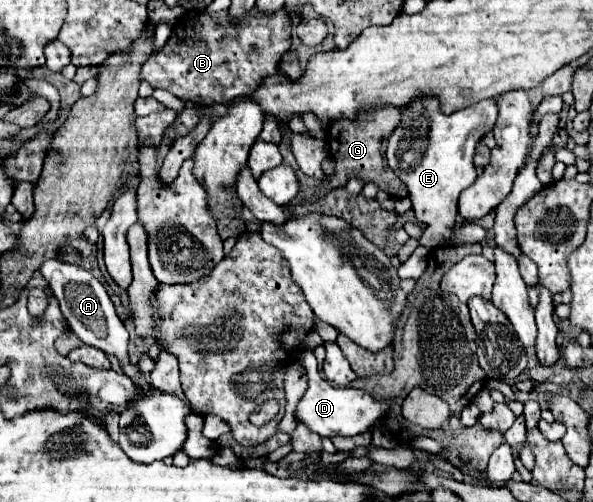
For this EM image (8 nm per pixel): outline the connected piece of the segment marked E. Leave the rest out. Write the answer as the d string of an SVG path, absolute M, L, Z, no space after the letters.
M435 95L413 99L413 103L401 107L401 123L385 139L385 157L389 167L407 185L409 199L417 221L425 225L419 243L427 249L449 245L451 227L457 217L457 199L475 177L473 155L475 147L485 133L495 127L499 115L499 103L495 97L459 109L451 115L441 111L441 101Z

